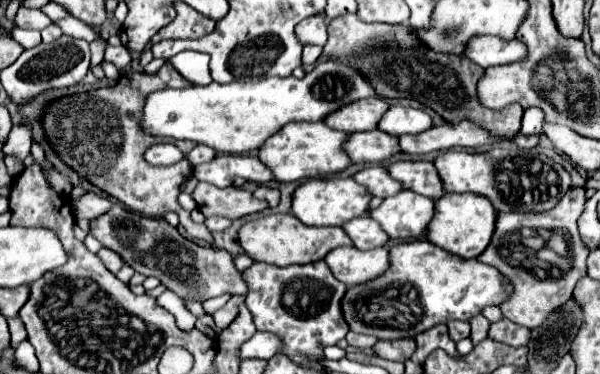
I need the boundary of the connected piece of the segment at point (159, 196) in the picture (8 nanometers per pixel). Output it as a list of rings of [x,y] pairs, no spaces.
[[[169,62],[163,64],[155,74],[145,74],[145,72],[125,72],[121,74],[123,78],[117,82],[117,86],[113,88],[99,88],[87,94],[79,94],[79,96],[67,96],[61,98],[57,102],[53,102],[49,106],[49,110],[45,112],[43,118],[43,126],[47,132],[49,142],[53,144],[55,152],[69,164],[73,166],[79,174],[83,174],[89,182],[93,182],[95,186],[99,186],[101,190],[105,190],[107,194],[115,196],[117,200],[121,200],[129,210],[139,212],[141,216],[149,216],[149,218],[161,218],[165,212],[175,212],[180,217],[180,224],[191,234],[193,238],[204,238],[209,244],[213,244],[211,232],[204,223],[194,223],[190,213],[183,210],[177,202],[177,196],[181,194],[181,186],[193,176],[193,166],[189,164],[187,158],[183,158],[181,162],[173,164],[173,166],[151,166],[145,162],[143,154],[145,150],[159,142],[171,142],[175,144],[183,154],[189,154],[191,148],[195,148],[197,144],[189,144],[189,140],[173,140],[173,138],[157,138],[157,136],[149,136],[147,132],[141,132],[141,110],[145,106],[147,96],[155,90],[165,90],[165,88],[189,88],[193,84],[189,84],[189,80],[185,80]]]

